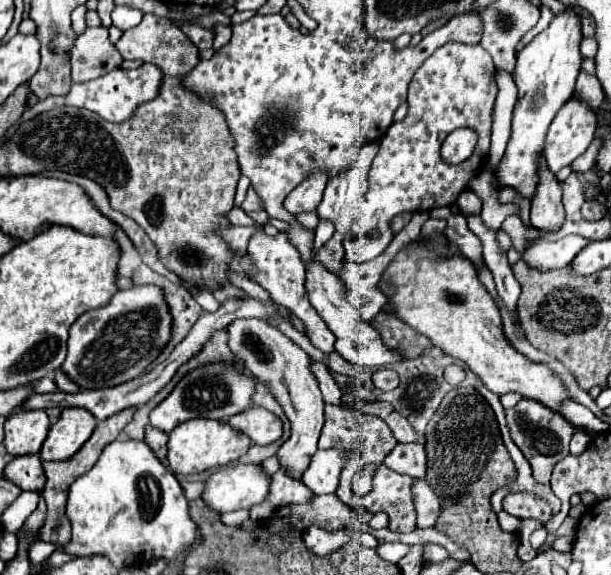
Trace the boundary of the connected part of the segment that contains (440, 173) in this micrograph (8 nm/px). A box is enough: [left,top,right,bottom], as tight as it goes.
[343,43,497,263]

